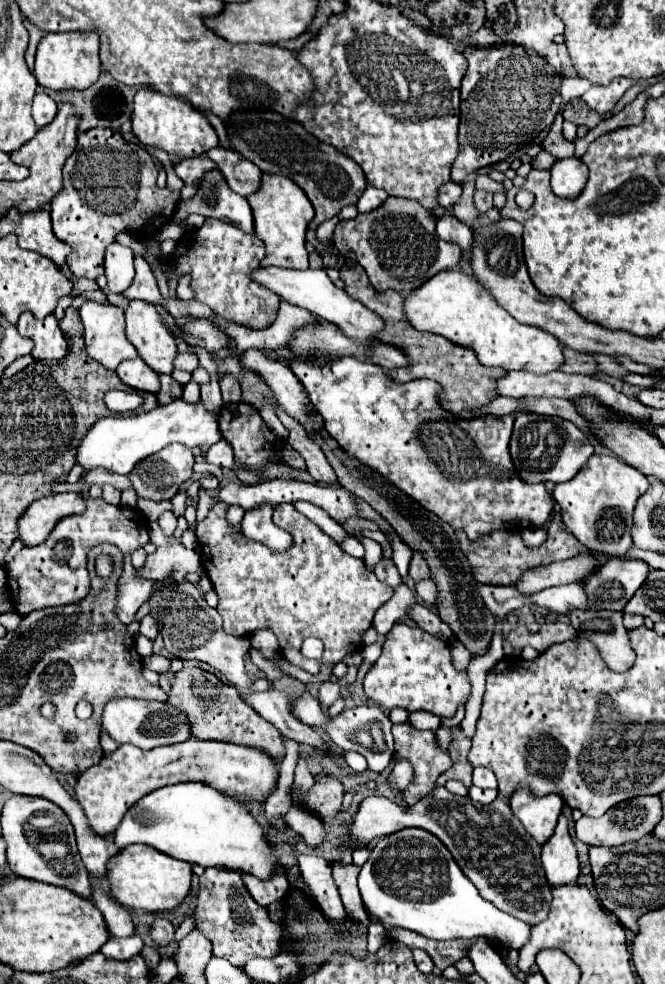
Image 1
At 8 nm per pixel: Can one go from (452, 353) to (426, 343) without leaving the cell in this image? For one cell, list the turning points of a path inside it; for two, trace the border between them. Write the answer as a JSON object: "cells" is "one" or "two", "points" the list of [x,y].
{"cells":"one","points":[[438,353]]}

